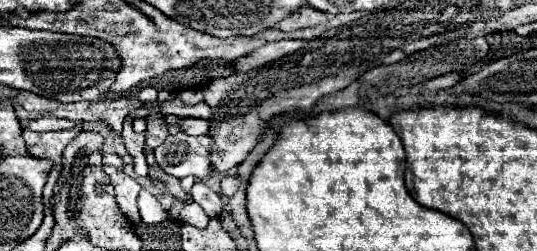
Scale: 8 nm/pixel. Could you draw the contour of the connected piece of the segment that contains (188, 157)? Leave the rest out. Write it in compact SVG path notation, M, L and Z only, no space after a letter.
M182 131L168 135L166 141L154 149L156 165L172 177L194 175L198 179L208 179L210 171L210 137L190 137Z

